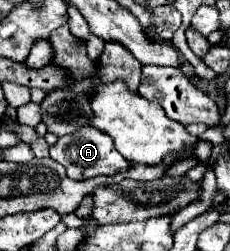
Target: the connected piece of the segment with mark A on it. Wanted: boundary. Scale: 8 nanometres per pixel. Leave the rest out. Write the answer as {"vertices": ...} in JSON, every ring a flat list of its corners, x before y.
{"vertices":[[81,127,71,135,59,137,57,143,51,147,51,159,61,163,71,179,81,179,81,181,97,175,111,175,129,165,129,161,115,149,113,141,105,133,99,133,93,127]]}

